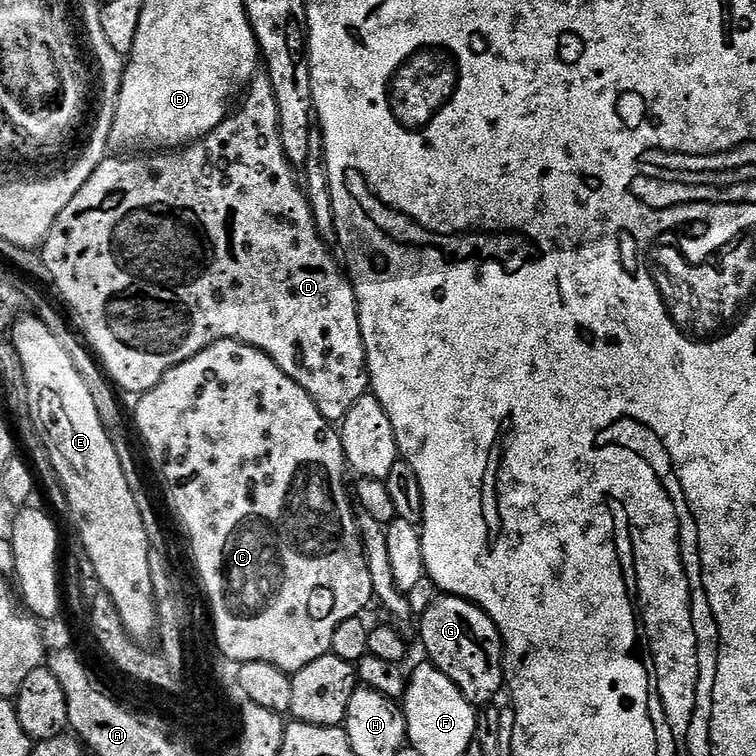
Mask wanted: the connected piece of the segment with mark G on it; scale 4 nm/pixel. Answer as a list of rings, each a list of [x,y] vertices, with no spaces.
[[[447,594],[437,595],[435,602],[426,610],[424,616],[419,617],[420,640],[428,651],[427,659],[435,664],[442,674],[446,674],[458,686],[458,690],[474,706],[481,706],[487,700],[492,700],[500,692],[500,687],[505,687],[504,678],[504,642],[500,639],[500,632],[496,624],[478,607],[477,604],[463,600],[460,596]]]

